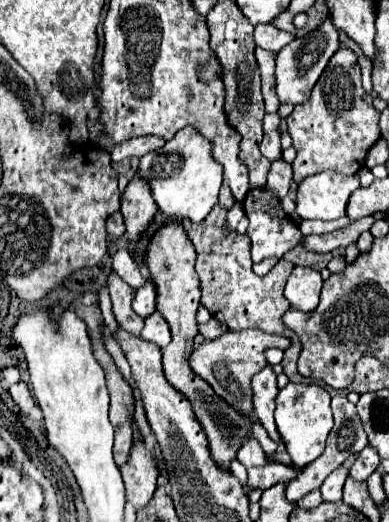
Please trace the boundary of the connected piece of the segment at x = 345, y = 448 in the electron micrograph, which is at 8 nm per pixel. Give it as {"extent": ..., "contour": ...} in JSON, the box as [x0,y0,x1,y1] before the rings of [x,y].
{"extent":[286,395,368,503],"contour":[[[344,395],[332,397],[332,411],[334,411],[334,427],[332,427],[332,431],[330,431],[330,435],[328,435],[324,453],[322,453],[316,461],[312,461],[312,465],[306,465],[306,467],[298,473],[298,477],[292,479],[292,481],[286,485],[286,497],[288,497],[290,503],[296,503],[296,501],[298,501],[300,497],[304,497],[306,493],[310,493],[310,491],[314,491],[314,489],[320,489],[322,481],[324,481],[338,465],[342,465],[348,455],[360,453],[360,451],[368,445],[368,437],[366,437],[366,433],[364,433],[364,429],[362,429],[362,425],[360,425],[360,417],[358,417],[358,413],[356,413],[356,407],[354,407]]]}

